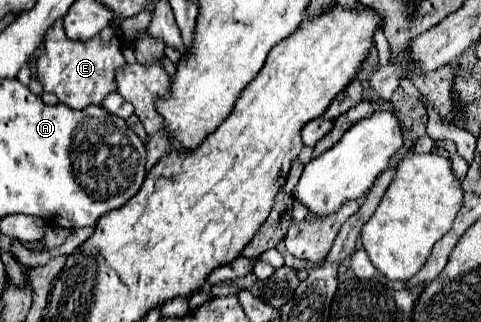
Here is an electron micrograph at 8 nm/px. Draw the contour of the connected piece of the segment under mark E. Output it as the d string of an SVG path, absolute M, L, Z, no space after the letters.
M56 20L46 34L46 52L38 58L36 78L44 84L46 92L58 96L58 100L74 110L82 110L88 104L102 104L102 100L116 90L116 70L126 66L122 54L122 40L114 28L106 28L100 36L88 42L74 42L66 36L62 20Z

